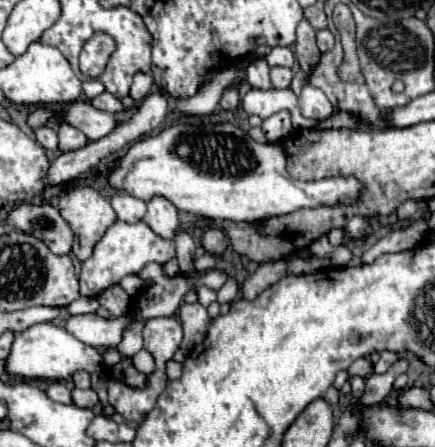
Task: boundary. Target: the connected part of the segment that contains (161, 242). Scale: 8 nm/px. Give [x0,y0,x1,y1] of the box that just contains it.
[80,220,176,298]

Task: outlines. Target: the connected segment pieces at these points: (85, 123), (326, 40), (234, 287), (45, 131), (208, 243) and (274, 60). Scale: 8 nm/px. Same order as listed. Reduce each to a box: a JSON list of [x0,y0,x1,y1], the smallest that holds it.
[[60,100,118,140],[316,28,334,52],[218,278,240,304],[36,128,58,152],[202,228,228,254],[264,46,294,68]]

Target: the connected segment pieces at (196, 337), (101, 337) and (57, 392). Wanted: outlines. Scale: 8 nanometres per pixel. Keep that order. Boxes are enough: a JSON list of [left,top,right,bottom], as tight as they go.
[[180,302,210,350],[64,314,130,346],[46,382,72,404]]

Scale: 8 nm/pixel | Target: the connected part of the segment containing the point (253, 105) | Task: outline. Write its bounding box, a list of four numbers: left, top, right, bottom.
[242,88,316,128]

